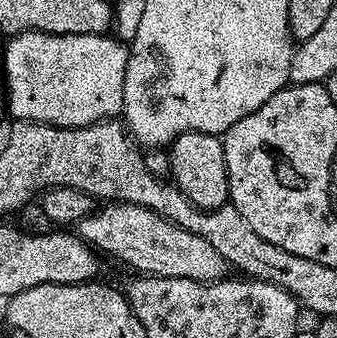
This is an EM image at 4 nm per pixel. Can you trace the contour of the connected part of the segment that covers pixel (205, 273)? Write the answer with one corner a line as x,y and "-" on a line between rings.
110,204
107,207
106,214
92,213
80,223
82,239
103,255
111,254
116,261
131,266
142,276
199,280
222,280
227,277
228,264
224,256
220,256
216,248
212,248
208,240
196,232
180,230
176,224
163,220
158,214
149,213
143,206

